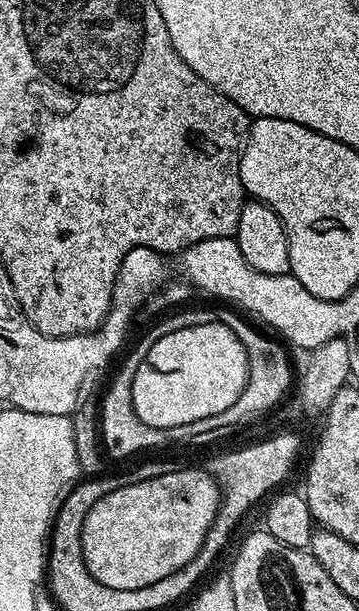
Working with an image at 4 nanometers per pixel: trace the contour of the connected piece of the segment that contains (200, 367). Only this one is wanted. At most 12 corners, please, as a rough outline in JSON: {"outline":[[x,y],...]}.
{"outline":[[223,324],[154,343],[133,378],[145,426],[229,410],[247,355]]}

